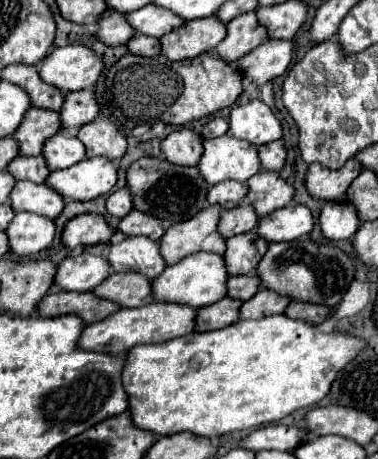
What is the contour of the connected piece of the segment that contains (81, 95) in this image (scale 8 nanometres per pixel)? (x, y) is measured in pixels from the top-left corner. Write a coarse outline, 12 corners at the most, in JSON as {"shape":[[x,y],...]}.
{"shape":[[93,89],[67,93],[61,129],[81,127],[99,115]]}

